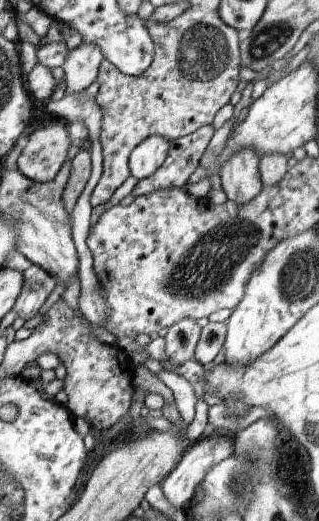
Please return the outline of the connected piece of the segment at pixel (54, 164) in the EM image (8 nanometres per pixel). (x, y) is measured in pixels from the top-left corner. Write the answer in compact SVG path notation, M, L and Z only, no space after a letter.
M53 117L47 126L39 126L29 136L27 146L23 148L21 155L17 159L18 169L31 180L40 183L46 183L53 180L67 156L72 154L74 143L69 140L68 123L60 118Z

